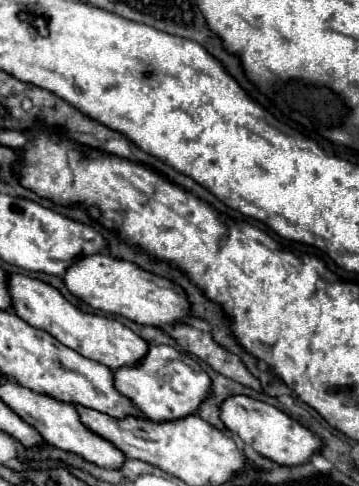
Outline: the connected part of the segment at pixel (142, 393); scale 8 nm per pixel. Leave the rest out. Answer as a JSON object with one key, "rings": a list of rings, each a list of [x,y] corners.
{"rings":[[[149,344],[149,350],[143,356],[143,360],[139,360],[139,364],[135,366],[117,368],[113,372],[113,380],[115,380],[115,390],[121,396],[127,396],[135,404],[135,408],[139,408],[139,412],[143,412],[149,420],[155,422],[175,420],[195,414],[201,400],[207,396],[211,388],[209,376],[193,358],[165,344],[161,346]]]}

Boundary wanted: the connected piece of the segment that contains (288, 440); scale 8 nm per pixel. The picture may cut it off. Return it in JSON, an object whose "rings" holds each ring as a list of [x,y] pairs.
{"rings":[[[233,394],[227,396],[219,406],[219,416],[223,424],[235,432],[249,448],[253,448],[257,454],[281,464],[281,466],[297,466],[305,464],[315,452],[321,450],[321,440],[313,436],[303,424],[289,418],[279,408],[265,404],[261,400],[255,400],[251,396]]]}

